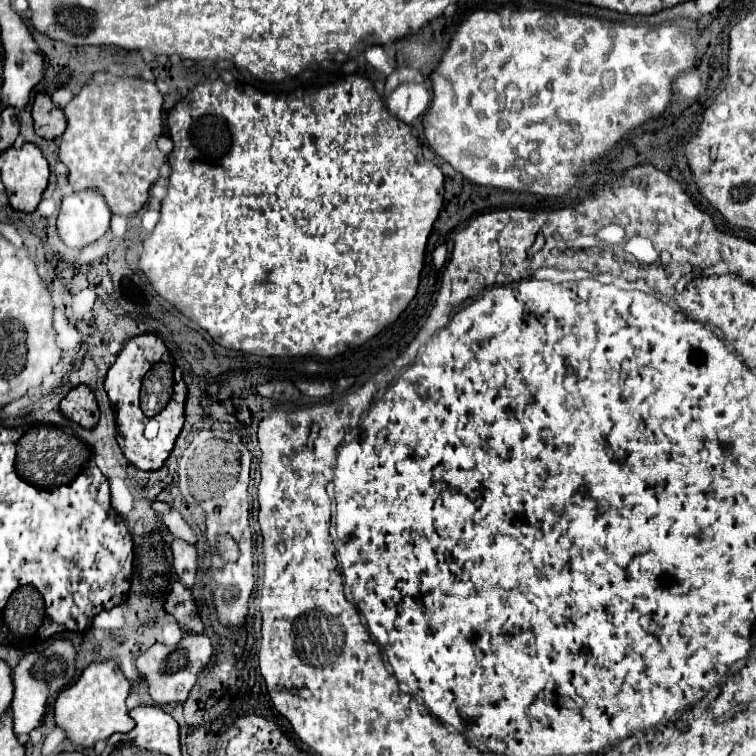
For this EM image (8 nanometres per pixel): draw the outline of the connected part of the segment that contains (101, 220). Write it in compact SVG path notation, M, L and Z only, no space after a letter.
M97 191L71 193L63 199L57 217L57 235L71 249L81 249L109 229L111 211Z

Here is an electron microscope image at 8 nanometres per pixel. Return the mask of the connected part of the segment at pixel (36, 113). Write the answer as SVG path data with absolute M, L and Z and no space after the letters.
M37 93L33 103L33 121L35 121L35 133L43 139L55 139L63 135L65 131L65 115L61 109L57 109L47 93Z

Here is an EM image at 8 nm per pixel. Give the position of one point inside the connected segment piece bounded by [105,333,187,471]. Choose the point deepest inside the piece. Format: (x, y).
(123, 382)

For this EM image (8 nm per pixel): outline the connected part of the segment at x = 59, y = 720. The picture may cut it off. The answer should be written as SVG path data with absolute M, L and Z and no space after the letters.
M115 661L91 663L77 683L63 689L55 701L55 725L61 727L67 739L79 747L93 747L101 739L109 739L113 733L127 733L135 727L129 717L125 699L129 697L131 683L125 679Z

